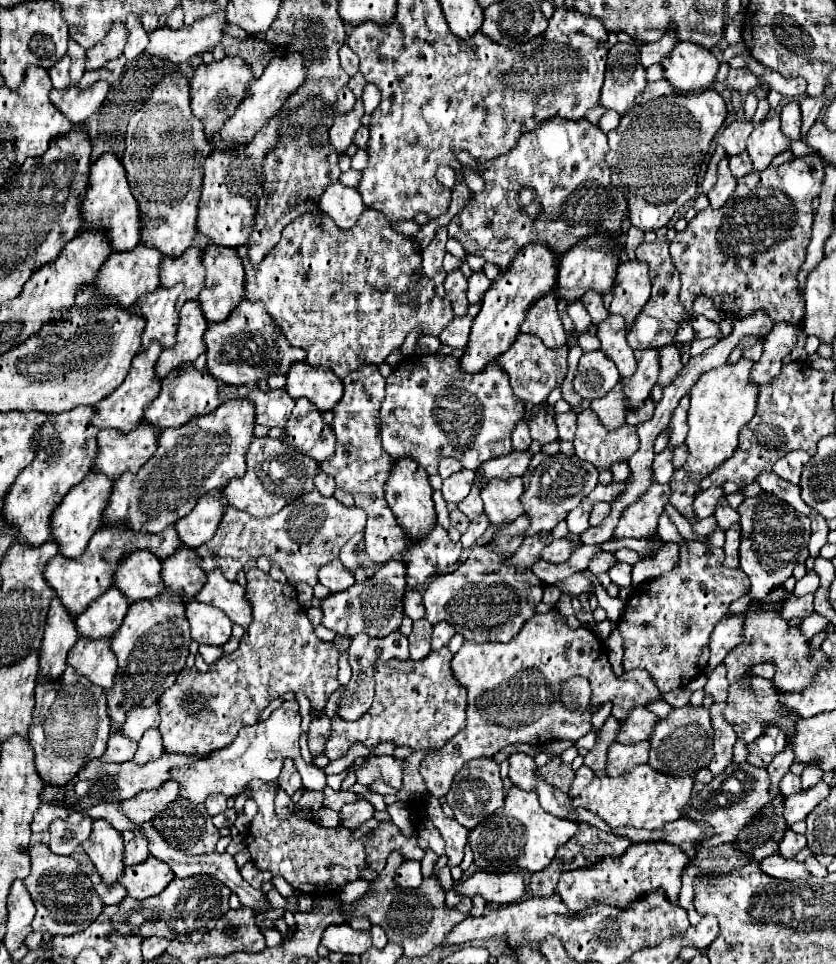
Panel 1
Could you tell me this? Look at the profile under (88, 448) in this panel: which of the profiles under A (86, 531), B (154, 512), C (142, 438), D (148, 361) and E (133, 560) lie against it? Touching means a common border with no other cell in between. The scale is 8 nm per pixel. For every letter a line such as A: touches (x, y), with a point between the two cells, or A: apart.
A: touches (62, 500)
B: apart
C: touches (97, 448)
D: touches (92, 417)
E: apart

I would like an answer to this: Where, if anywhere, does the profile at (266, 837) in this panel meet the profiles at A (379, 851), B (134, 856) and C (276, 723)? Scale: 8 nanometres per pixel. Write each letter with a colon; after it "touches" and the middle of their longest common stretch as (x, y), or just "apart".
A: touches (366, 851)
B: apart
C: touches (258, 779)

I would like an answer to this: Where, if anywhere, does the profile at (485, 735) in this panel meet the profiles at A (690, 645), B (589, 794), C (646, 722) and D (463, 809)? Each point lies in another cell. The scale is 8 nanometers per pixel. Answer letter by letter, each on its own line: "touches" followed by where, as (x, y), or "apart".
A: touches (650, 676)
B: apart
C: touches (632, 711)
D: touches (462, 767)

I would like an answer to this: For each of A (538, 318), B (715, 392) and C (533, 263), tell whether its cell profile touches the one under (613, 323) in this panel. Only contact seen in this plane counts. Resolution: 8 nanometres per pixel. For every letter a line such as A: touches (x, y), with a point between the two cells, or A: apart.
A: apart
B: apart
C: apart

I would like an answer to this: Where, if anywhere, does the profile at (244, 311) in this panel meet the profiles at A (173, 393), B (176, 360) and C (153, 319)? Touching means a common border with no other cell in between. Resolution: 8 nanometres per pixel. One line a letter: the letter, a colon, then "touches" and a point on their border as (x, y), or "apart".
A: touches (211, 375)
B: touches (204, 339)
C: apart

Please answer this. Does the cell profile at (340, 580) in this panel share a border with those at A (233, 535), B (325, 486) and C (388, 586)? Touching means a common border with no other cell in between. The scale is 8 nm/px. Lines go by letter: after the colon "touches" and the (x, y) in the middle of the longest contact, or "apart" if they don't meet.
A: touches (323, 566)
B: apart
C: touches (344, 590)

